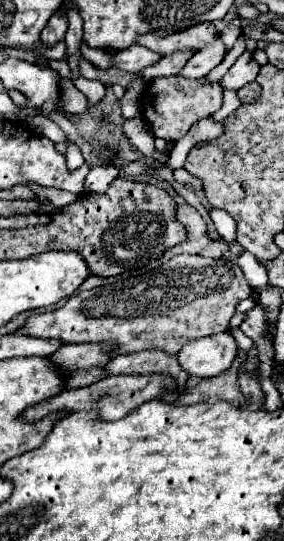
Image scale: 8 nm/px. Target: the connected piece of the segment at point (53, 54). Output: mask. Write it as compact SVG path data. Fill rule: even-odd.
M39 42L39 44L37 44L37 50L39 50L43 56L47 56L49 60L65 60L65 42L57 44L55 48L43 48L43 44Z

